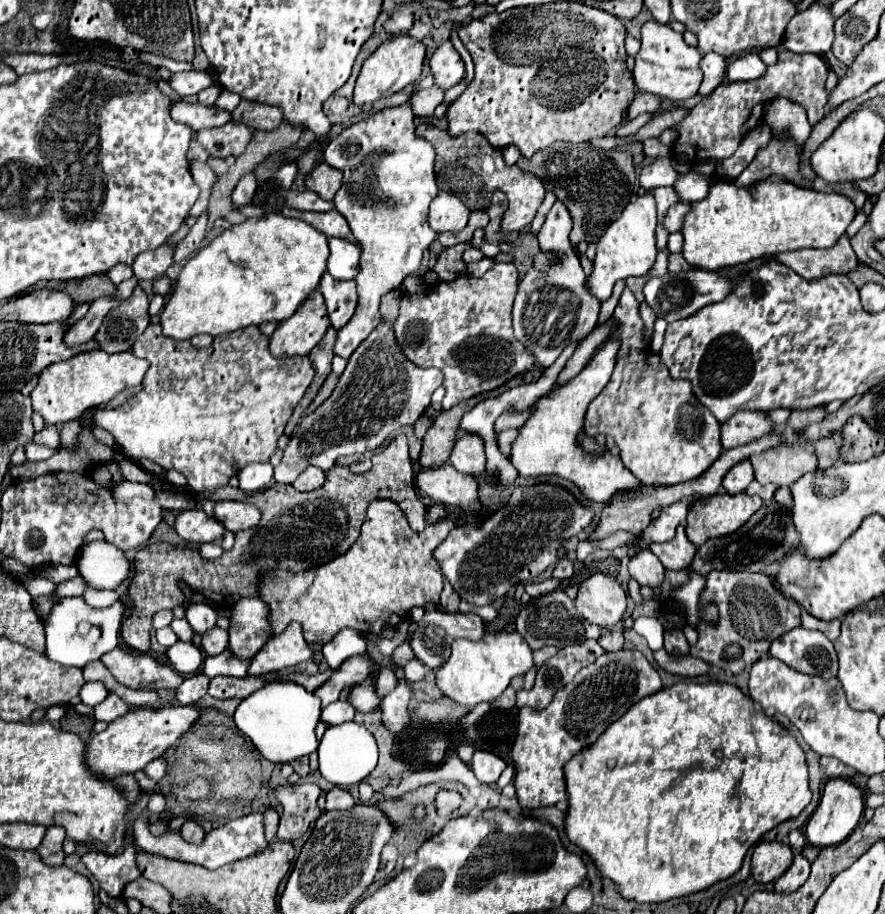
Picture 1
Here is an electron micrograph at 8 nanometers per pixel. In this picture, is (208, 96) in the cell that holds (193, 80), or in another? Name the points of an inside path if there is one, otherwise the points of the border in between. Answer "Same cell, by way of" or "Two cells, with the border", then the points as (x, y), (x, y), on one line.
Two cells, with the border (198, 95), (204, 89), (208, 89), (208, 87), (211, 87), (216, 81)

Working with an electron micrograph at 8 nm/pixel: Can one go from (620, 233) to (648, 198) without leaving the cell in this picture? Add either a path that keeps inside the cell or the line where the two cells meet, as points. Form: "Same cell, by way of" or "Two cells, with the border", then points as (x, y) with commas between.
Same cell, by way of (634, 226)

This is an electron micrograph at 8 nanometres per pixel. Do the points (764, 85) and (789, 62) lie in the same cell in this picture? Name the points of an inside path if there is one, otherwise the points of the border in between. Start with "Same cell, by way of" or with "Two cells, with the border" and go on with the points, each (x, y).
Same cell, by way of (777, 73)

